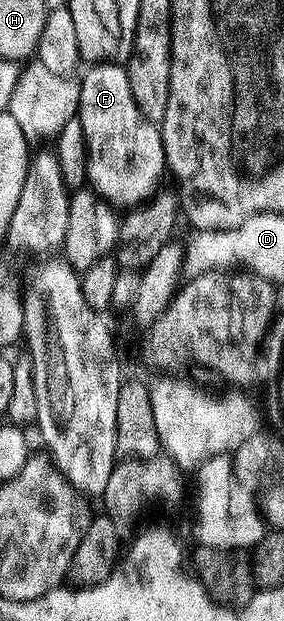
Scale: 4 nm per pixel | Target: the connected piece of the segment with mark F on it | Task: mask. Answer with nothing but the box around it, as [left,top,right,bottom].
[78,61,166,208]

